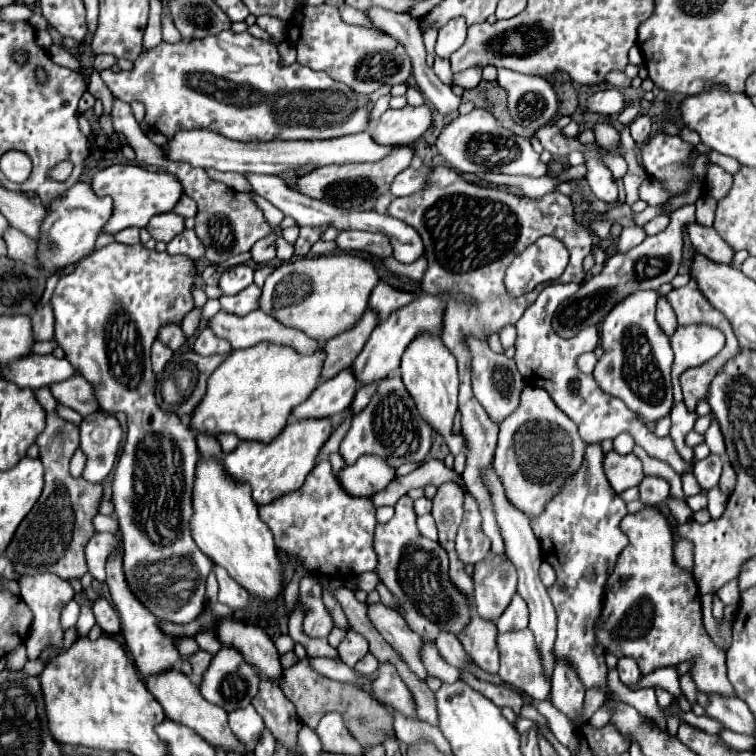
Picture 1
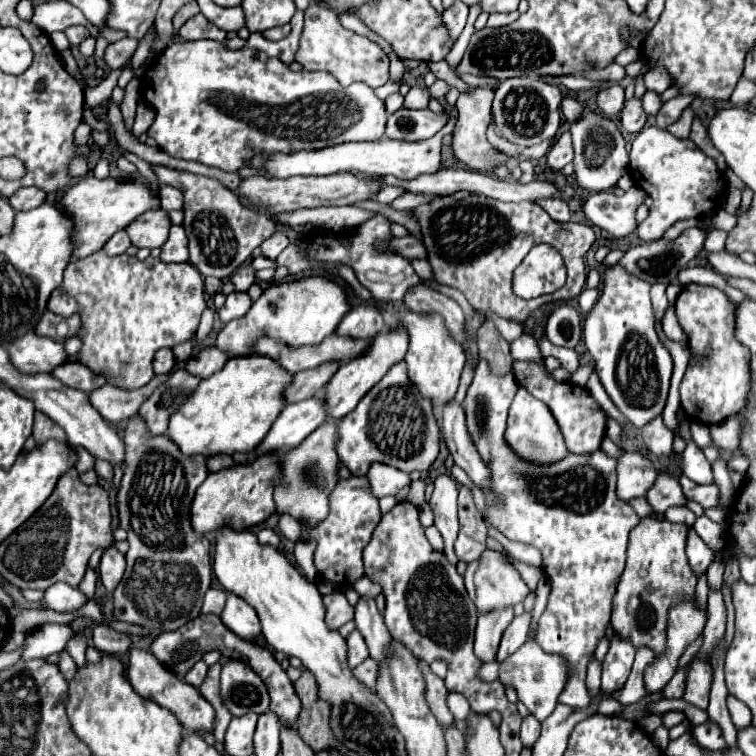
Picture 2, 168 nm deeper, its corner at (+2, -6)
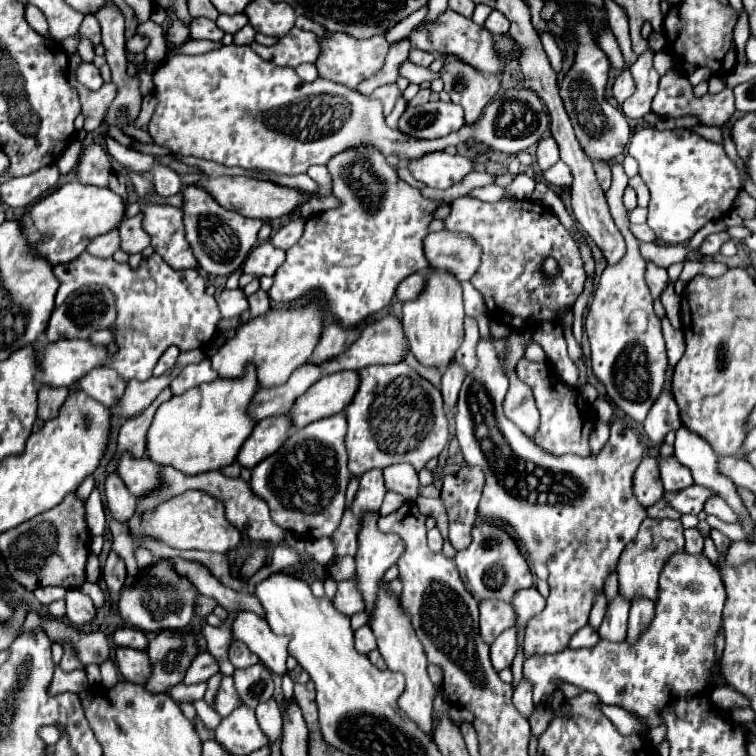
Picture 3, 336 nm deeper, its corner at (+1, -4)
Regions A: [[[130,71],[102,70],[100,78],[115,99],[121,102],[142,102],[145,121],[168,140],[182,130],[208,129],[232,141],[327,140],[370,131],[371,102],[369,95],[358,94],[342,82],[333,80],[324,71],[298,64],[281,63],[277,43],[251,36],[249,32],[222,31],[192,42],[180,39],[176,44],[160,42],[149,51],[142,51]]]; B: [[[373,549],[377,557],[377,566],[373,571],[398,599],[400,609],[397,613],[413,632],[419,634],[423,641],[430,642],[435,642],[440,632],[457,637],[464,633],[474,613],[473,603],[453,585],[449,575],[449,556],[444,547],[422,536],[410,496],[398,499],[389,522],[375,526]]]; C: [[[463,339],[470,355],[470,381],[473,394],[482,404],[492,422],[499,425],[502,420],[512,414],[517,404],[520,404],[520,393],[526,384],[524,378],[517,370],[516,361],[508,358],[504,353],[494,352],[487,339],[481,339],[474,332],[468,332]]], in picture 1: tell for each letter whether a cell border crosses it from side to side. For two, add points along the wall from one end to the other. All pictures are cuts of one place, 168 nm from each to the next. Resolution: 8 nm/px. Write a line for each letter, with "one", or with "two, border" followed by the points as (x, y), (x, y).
A: one
B: one
C: one

